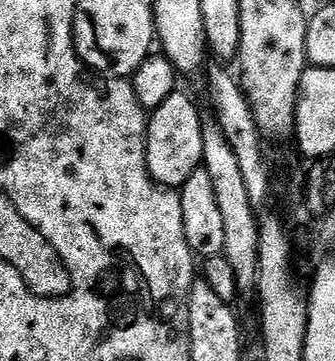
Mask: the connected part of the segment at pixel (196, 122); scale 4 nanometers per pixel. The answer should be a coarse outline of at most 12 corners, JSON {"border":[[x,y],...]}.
{"border":[[177,89],[150,112],[147,167],[179,189],[203,161],[200,104]]}

